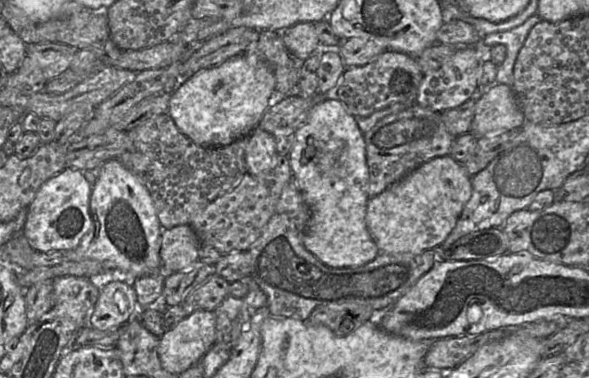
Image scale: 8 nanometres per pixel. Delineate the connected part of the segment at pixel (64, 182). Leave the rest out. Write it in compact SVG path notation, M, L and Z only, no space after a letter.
M64 168L45 181L27 208L22 228L30 247L44 253L75 249L89 229L91 190L81 171L71 168Z

